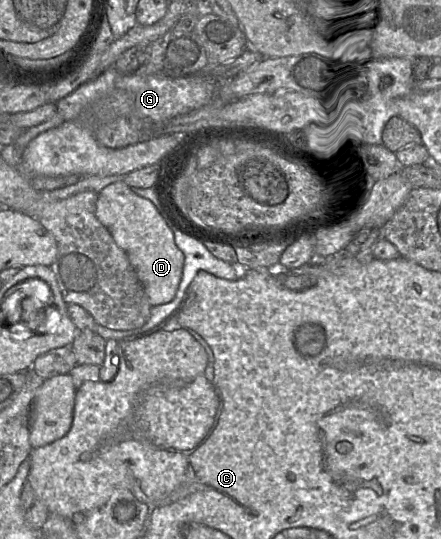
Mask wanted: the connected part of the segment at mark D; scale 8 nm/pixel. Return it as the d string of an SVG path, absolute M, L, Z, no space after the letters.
M118 181L98 193L96 217L126 253L149 303L154 306L172 301L182 279L185 257L175 243L172 229L155 205L137 195L123 181Z

